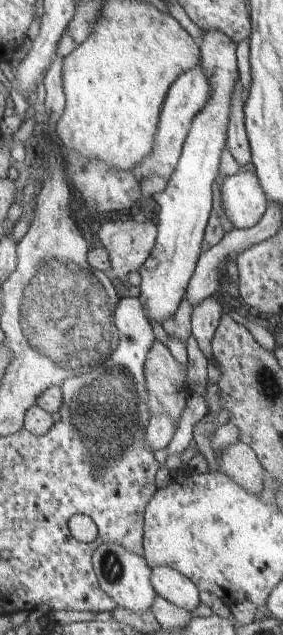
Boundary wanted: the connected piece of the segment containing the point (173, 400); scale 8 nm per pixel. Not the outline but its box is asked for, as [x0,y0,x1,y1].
[147,341,190,423]

